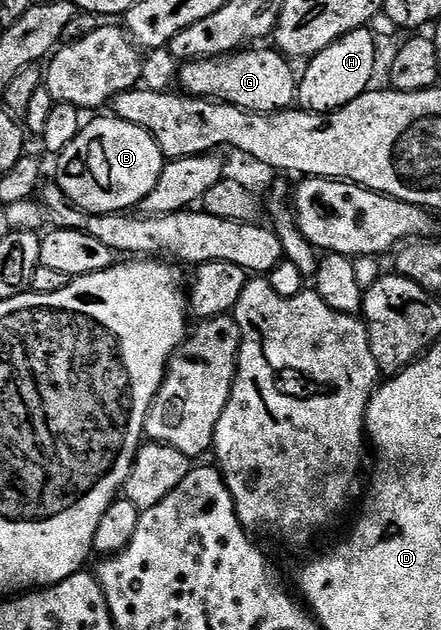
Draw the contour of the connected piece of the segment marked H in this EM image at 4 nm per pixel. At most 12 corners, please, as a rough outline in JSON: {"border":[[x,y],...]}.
{"border":[[350,30],[298,76],[305,112],[336,112],[373,87],[378,37]]}

